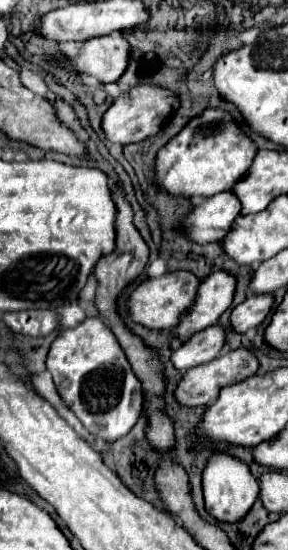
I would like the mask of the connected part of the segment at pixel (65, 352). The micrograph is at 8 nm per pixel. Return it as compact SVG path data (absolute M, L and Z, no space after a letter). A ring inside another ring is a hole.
M89 317L81 325L73 329L61 329L55 341L51 343L49 355L47 355L47 371L53 375L53 383L57 387L57 393L61 395L63 403L77 415L77 419L83 423L83 427L105 441L117 441L119 437L127 435L133 425L137 423L141 409L143 409L143 389L141 381L135 377L117 337L113 331L103 323L99 317Z

